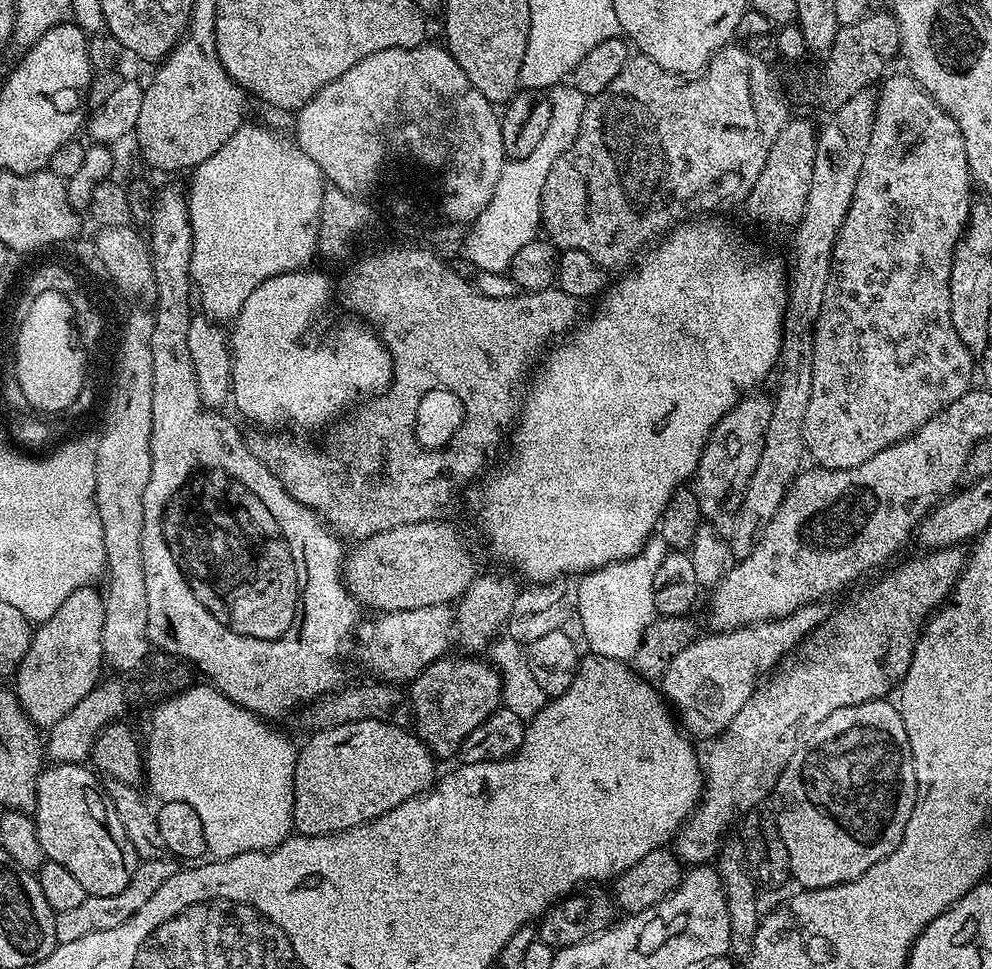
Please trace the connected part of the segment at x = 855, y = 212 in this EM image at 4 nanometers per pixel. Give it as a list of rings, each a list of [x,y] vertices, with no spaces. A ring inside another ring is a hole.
[[[907,74],[891,76],[878,88],[876,117],[870,130],[870,142],[866,146],[866,158],[862,158],[862,170],[858,174],[850,210],[842,222],[840,233],[836,235],[836,244],[832,247],[832,273],[826,282],[822,310],[818,310],[818,318],[812,325],[814,386],[810,386],[810,406],[806,406],[804,415],[804,447],[807,455],[811,459],[813,456],[816,459],[813,461],[822,468],[853,468],[874,458],[874,454],[914,435],[922,425],[930,422],[930,418],[946,410],[950,402],[958,402],[958,398],[962,398],[962,394],[966,394],[974,384],[973,354],[966,350],[966,346],[962,346],[962,338],[958,338],[954,322],[950,322],[952,255],[956,252],[956,244],[964,236],[974,207],[974,181],[966,158],[966,142],[962,142],[962,130],[958,130],[958,122],[954,122],[954,118],[950,118],[950,114],[946,114],[946,110],[942,110],[942,106],[938,106],[930,94],[926,94],[926,90],[915,78]]]

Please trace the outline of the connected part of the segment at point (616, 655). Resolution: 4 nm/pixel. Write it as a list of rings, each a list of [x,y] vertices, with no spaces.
[[[654,534],[637,556],[616,560],[579,577],[578,606],[575,619],[580,620],[587,651],[594,656],[631,661],[642,642],[642,634],[657,619],[654,606],[654,573],[662,566],[662,558],[670,551],[668,544]]]

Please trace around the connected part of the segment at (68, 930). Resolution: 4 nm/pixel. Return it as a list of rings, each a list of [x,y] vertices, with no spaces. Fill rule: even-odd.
[[[172,858],[140,860],[134,870],[134,878],[130,878],[130,886],[126,886],[126,890],[105,896],[88,895],[86,902],[81,902],[76,908],[56,913],[54,934],[57,944],[75,942],[77,938],[86,938],[86,934],[98,934],[98,930],[114,930],[114,926],[122,926],[122,922],[138,914],[138,910],[142,910],[142,906],[150,902],[150,897],[158,891],[162,882],[170,882],[170,878],[174,878],[177,870],[177,861]]]

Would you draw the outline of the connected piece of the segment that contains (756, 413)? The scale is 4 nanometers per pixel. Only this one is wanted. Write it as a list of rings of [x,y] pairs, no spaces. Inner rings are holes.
[[[749,394],[741,398],[715,424],[707,442],[704,443],[696,474],[690,481],[694,498],[698,498],[701,517],[724,515],[727,517],[735,513],[754,470],[758,470],[758,458],[762,458],[766,442],[766,426],[770,426],[773,397],[756,395]]]

